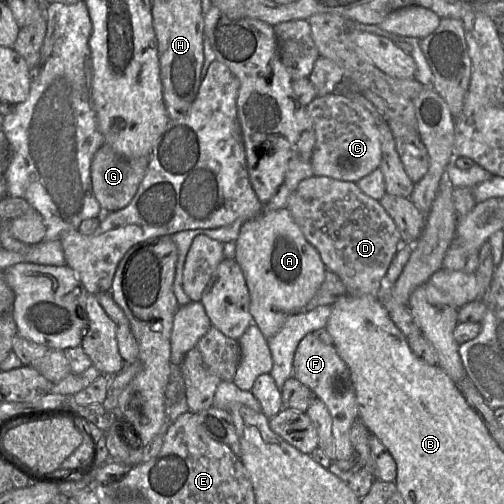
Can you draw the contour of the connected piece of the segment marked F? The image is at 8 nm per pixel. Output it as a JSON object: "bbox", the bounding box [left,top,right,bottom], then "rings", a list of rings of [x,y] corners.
{"bbox":[292,333,358,461],"rings":[[[308,333],[296,348],[292,378],[307,386],[327,407],[332,418],[332,434],[335,441],[334,461],[350,458],[353,453],[350,432],[352,425],[358,420],[358,406],[350,370],[335,347],[324,344]]]}

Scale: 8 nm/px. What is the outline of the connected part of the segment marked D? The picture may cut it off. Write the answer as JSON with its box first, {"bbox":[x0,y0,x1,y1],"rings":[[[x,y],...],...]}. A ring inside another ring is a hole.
{"bbox":[286,176,402,297],"rings":[[[312,176],[302,180],[288,198],[286,208],[305,239],[318,251],[326,270],[335,273],[351,296],[378,297],[381,280],[402,244],[400,233],[379,201],[365,195],[353,182]]]}

